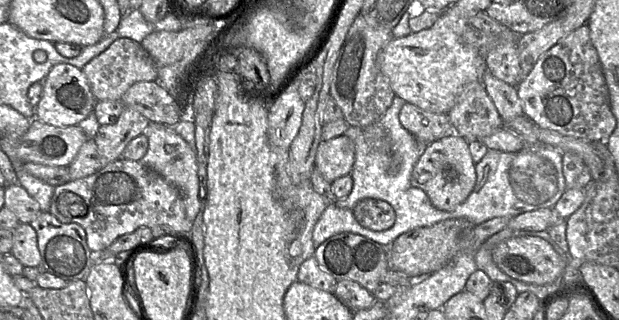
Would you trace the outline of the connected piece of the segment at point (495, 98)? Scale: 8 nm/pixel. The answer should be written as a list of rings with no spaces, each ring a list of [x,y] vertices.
[[[490,72],[484,75],[482,83],[504,122],[524,114],[517,87],[495,78]]]

